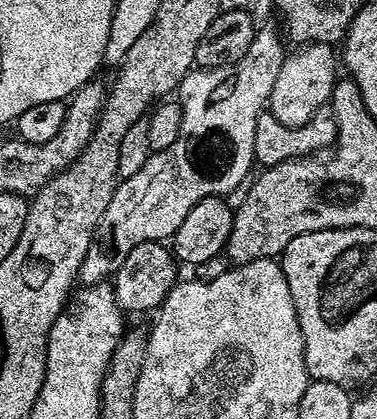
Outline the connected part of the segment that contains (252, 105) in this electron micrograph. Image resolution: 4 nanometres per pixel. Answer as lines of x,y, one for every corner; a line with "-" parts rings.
259,26
255,30
252,45
248,45
248,53
244,53
244,57
233,68
234,80
231,83
231,72
225,67
192,69
183,77
176,92
176,102
182,106
180,137
172,141
168,150
151,153
148,161
144,161
144,169
119,182
112,193
112,201
108,201
108,209
104,209
104,217
100,217
96,225
82,268
78,270
78,279
83,284
93,285
109,280
118,272
120,265
124,265
124,257
128,257
128,253
132,253
136,245
169,240
176,229
180,229
184,217
188,217
188,209
192,209
196,201
204,201
204,197
217,195
224,197
241,183
247,182
246,174
249,173
250,166
255,166
256,163
256,117
267,110
272,85
276,85
280,65
284,65
288,54
287,48
282,48
283,36
279,32
278,35
270,27

